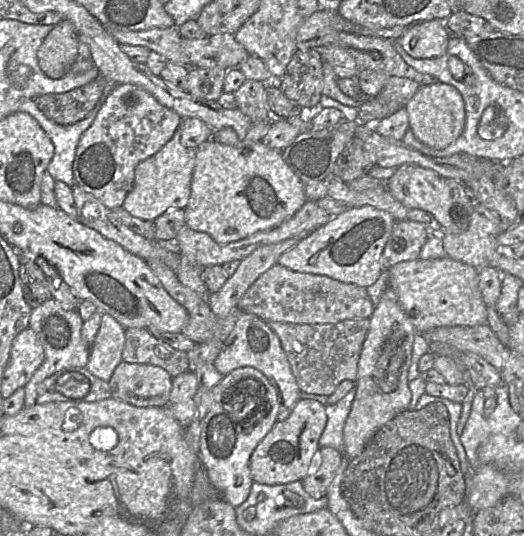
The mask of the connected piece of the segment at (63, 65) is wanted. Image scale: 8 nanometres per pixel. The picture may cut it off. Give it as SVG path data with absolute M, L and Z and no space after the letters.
M62 20L54 26L37 50L39 67L48 77L60 79L77 60L79 44L74 25L68 20Z

